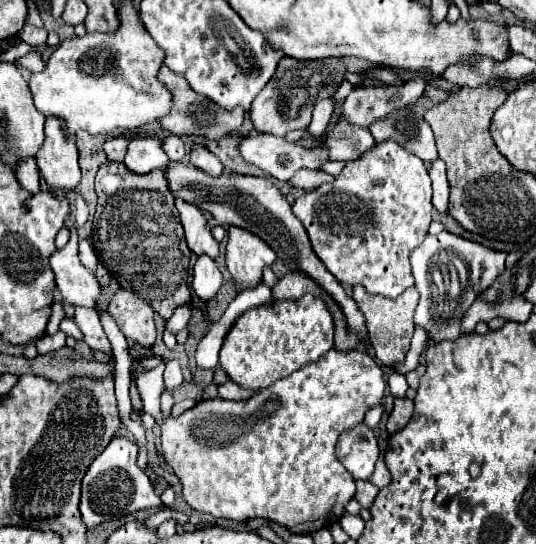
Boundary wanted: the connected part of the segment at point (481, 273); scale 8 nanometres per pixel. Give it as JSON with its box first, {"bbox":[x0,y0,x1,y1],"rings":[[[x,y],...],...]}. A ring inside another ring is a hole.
{"bbox":[410,230,508,342],"rings":[[[446,230],[438,236],[426,236],[426,240],[410,254],[416,288],[420,292],[414,322],[426,328],[430,340],[434,342],[458,338],[462,334],[460,318],[472,306],[478,294],[490,288],[506,270],[506,258],[508,252],[496,252]]]}

